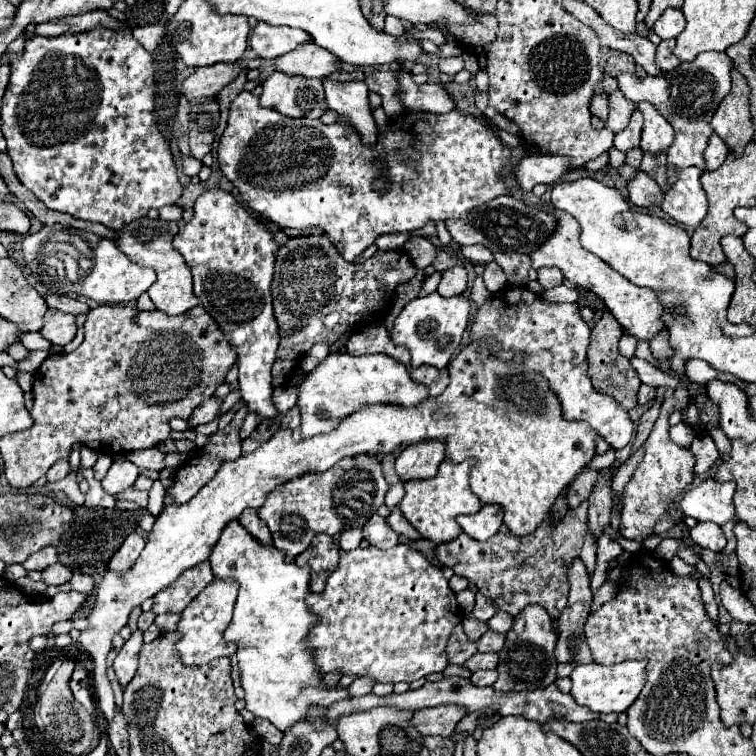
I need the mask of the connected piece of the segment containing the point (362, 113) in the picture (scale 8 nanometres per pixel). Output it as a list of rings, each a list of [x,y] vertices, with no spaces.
[[[323,79],[323,85],[329,109],[337,111],[339,115],[345,115],[347,123],[359,131],[363,141],[367,145],[373,145],[377,141],[377,125],[369,109],[367,85],[363,81],[333,83],[327,79]]]

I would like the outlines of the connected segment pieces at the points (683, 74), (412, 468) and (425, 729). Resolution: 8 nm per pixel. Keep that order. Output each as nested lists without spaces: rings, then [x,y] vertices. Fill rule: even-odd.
[[[605,49],[605,53],[607,53],[607,65],[603,71],[611,77],[617,77],[617,83],[623,95],[635,103],[641,103],[641,101],[653,103],[659,109],[659,113],[663,113],[663,117],[675,129],[673,145],[667,151],[667,183],[673,185],[679,177],[679,171],[685,167],[693,165],[703,171],[705,169],[703,151],[707,147],[709,135],[713,133],[711,117],[731,89],[733,61],[725,53],[711,51],[711,53],[701,53],[691,63],[679,65],[679,69],[675,71],[661,73],[659,77],[639,79],[635,75],[635,63],[631,61],[631,57],[627,57],[625,53],[615,53],[611,49]]]
[[[421,441],[409,445],[397,457],[397,473],[403,481],[409,479],[429,479],[435,477],[439,463],[445,459],[445,443],[443,441]]]
[[[439,705],[439,707],[417,711],[415,717],[411,719],[411,723],[423,737],[429,737],[429,735],[451,737],[457,723],[465,715],[467,715],[467,711],[459,705]]]

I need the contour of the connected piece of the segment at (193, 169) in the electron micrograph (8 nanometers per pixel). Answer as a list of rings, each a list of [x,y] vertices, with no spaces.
[[[181,157],[181,161],[183,161],[183,170],[185,174],[190,177],[196,176],[197,173],[201,171],[201,167],[203,167],[203,163],[197,161],[195,157]]]

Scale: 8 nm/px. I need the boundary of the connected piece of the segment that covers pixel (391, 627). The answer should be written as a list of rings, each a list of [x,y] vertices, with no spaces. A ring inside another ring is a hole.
[[[395,545],[387,551],[377,547],[355,549],[341,557],[339,567],[327,579],[325,593],[311,593],[307,605],[321,617],[321,623],[311,629],[309,645],[319,671],[325,675],[339,669],[347,675],[373,677],[379,683],[413,683],[429,673],[443,673],[449,665],[445,645],[459,625],[459,605],[443,571],[433,567],[419,551],[407,545]]]

